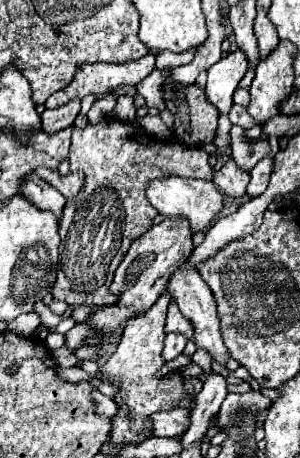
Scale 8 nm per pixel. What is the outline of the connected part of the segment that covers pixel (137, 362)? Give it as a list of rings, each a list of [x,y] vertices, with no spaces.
[[[165,290],[147,312],[131,318],[123,330],[117,350],[101,368],[101,382],[117,386],[117,394],[113,398],[117,404],[117,414],[111,418],[113,434],[109,442],[141,442],[141,438],[149,438],[149,414],[175,408],[183,398],[187,398],[183,388],[185,378],[177,370],[161,378],[155,376],[165,366],[165,360],[161,358],[161,346],[165,340],[163,326],[169,300],[171,296]]]

